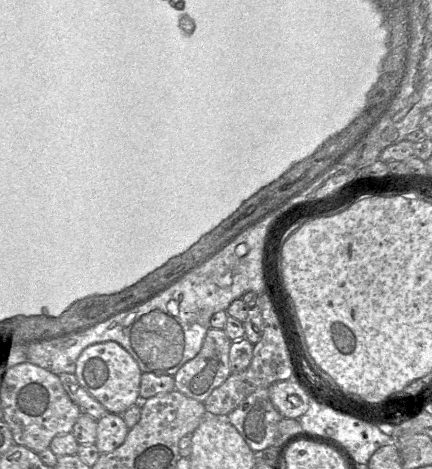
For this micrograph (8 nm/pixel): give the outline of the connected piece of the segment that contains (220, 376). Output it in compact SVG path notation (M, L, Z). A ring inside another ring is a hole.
M210 328L199 353L175 374L175 390L204 402L231 374L231 343L223 329Z

